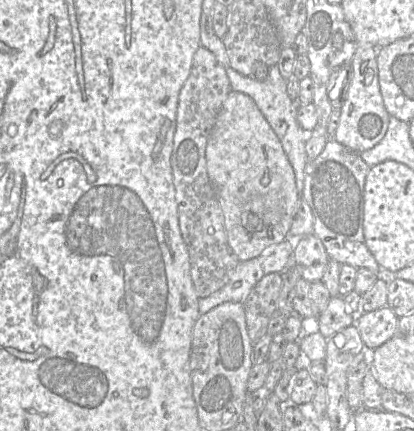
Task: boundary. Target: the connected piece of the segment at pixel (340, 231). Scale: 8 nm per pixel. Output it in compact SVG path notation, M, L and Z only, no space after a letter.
M330 137L317 158L306 163L303 197L313 215L313 233L322 242L329 259L340 265L367 268L381 276L383 270L368 250L363 236L364 187L369 168L360 153Z

